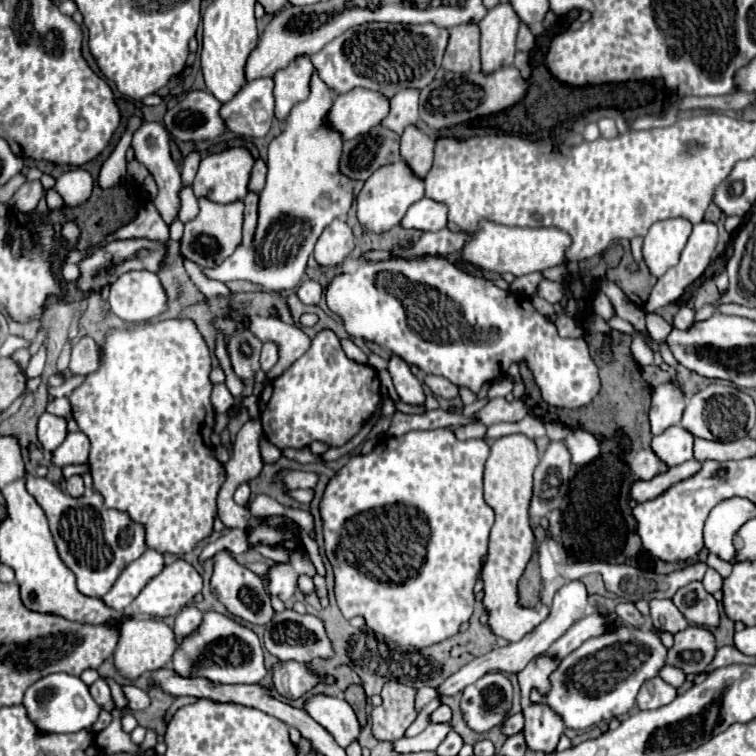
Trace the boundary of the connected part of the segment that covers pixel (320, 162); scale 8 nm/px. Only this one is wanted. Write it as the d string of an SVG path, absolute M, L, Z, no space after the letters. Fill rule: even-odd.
M314 72L310 96L292 108L284 132L274 138L268 148L268 176L266 186L260 192L258 228L254 236L258 246L240 244L236 252L218 268L204 270L208 278L220 282L248 280L274 292L294 290L300 284L322 230L334 218L346 216L354 202L352 180L346 180L346 176L338 172L342 138L330 136L330 132L318 132L318 120L322 120L322 112L330 108L330 100L330 88L326 88Z

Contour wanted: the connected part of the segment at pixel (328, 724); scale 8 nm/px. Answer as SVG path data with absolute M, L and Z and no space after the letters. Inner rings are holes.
M316 696L306 704L306 708L310 716L334 736L340 748L348 748L352 742L358 740L362 726L346 700Z

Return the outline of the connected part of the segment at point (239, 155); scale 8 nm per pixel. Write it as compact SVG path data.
M230 148L204 156L192 186L196 198L206 196L208 200L222 204L244 200L252 166L254 158L246 148Z

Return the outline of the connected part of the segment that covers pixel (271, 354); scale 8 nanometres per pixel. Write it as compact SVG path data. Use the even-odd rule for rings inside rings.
M264 342L262 348L262 370L268 372L278 362L278 344L276 342Z

